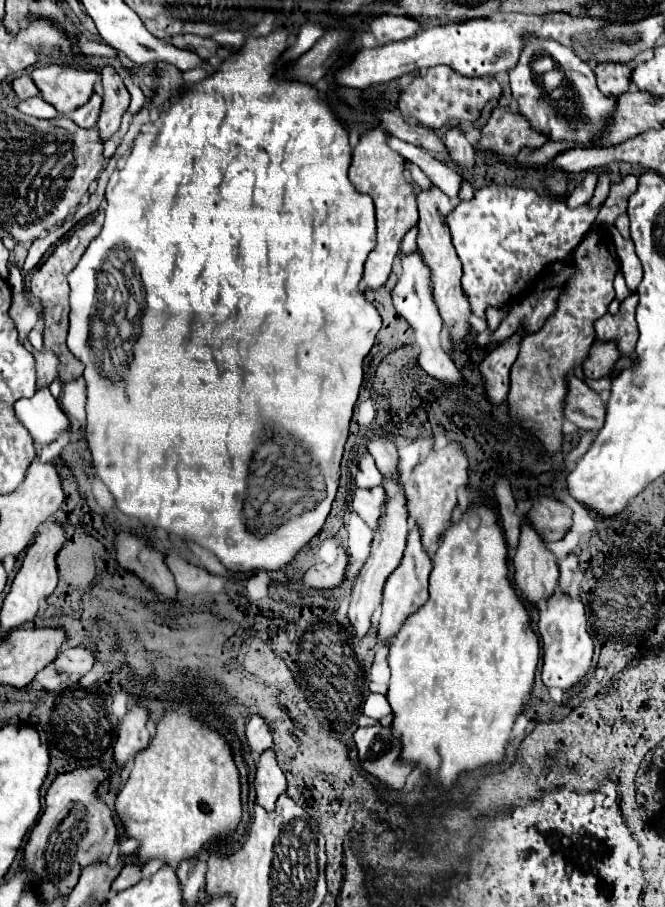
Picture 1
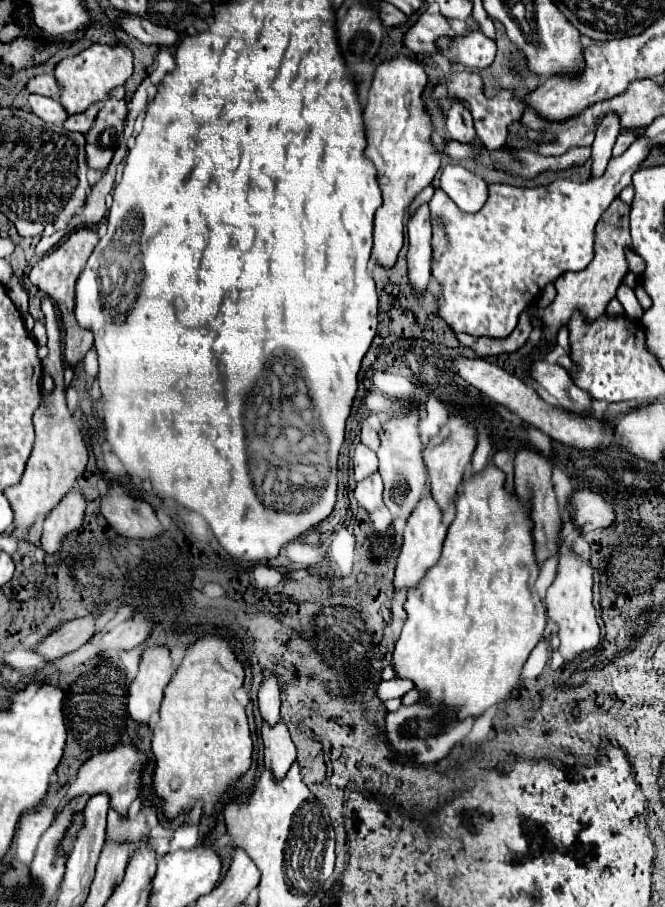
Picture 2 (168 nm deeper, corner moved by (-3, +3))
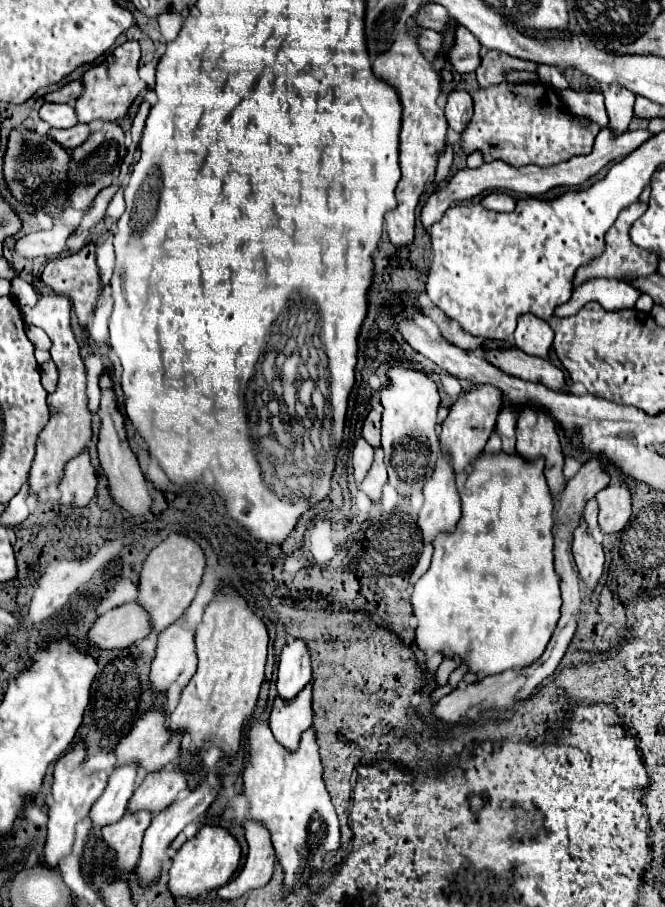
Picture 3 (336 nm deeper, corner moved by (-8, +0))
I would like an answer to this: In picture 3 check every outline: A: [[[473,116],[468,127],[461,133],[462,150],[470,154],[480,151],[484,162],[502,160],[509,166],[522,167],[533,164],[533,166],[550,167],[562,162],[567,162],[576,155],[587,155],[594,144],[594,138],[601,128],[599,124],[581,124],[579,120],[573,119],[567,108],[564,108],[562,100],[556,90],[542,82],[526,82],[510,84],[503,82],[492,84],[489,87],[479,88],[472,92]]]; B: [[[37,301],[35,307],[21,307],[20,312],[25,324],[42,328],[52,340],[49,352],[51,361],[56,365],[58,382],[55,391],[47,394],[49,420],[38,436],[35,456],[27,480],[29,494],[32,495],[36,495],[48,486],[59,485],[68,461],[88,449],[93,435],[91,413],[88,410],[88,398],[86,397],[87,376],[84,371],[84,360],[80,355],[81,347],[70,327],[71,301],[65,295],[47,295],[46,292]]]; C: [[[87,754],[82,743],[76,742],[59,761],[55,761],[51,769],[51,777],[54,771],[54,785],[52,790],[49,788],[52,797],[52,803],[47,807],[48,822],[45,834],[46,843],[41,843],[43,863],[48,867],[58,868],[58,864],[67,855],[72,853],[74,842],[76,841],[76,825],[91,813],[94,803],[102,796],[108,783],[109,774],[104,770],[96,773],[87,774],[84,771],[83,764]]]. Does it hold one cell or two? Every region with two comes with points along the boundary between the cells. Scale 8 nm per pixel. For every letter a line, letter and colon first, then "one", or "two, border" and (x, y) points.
A: one
B: one
C: one

